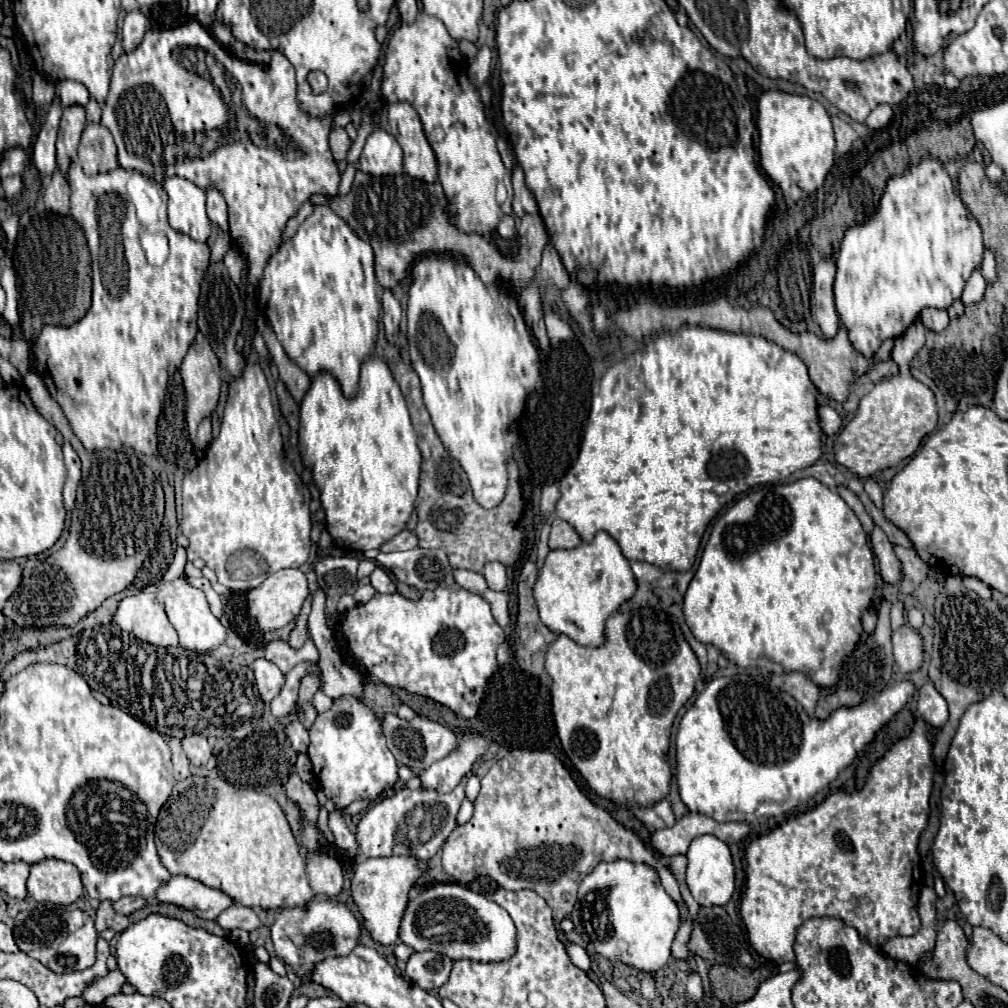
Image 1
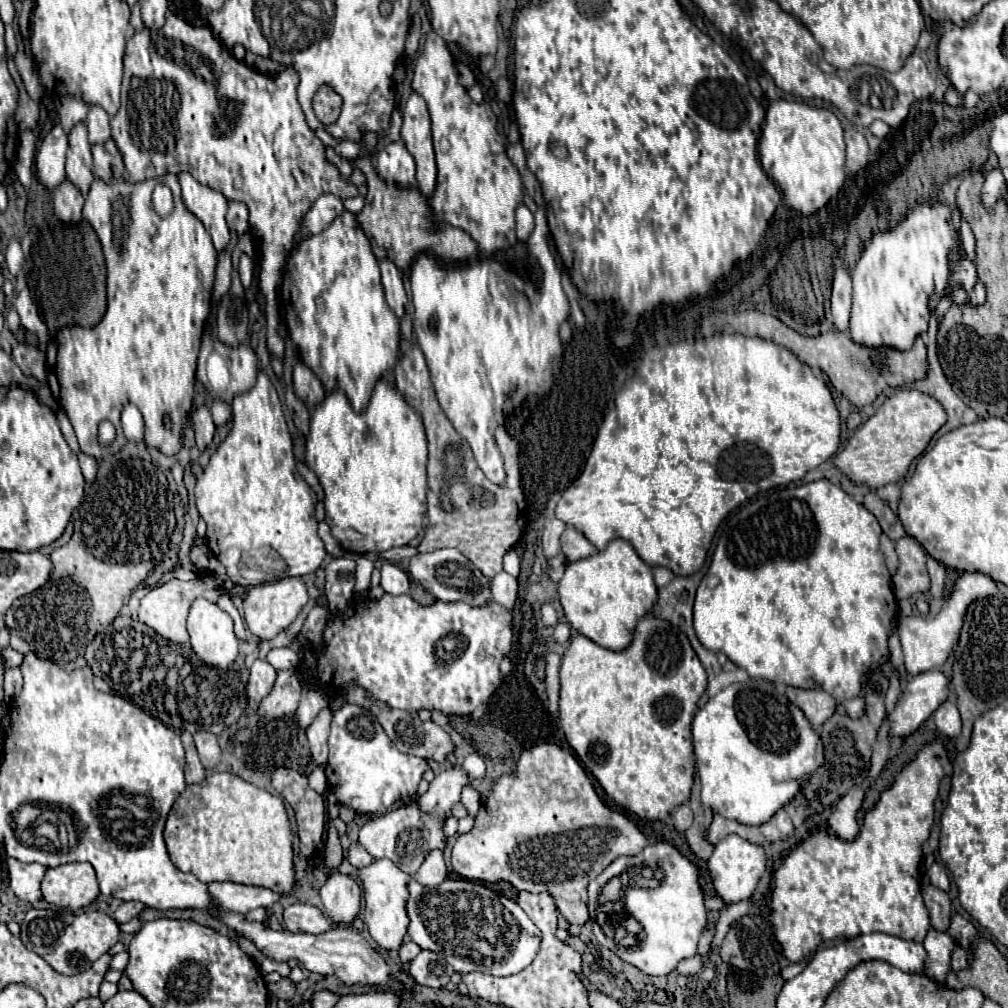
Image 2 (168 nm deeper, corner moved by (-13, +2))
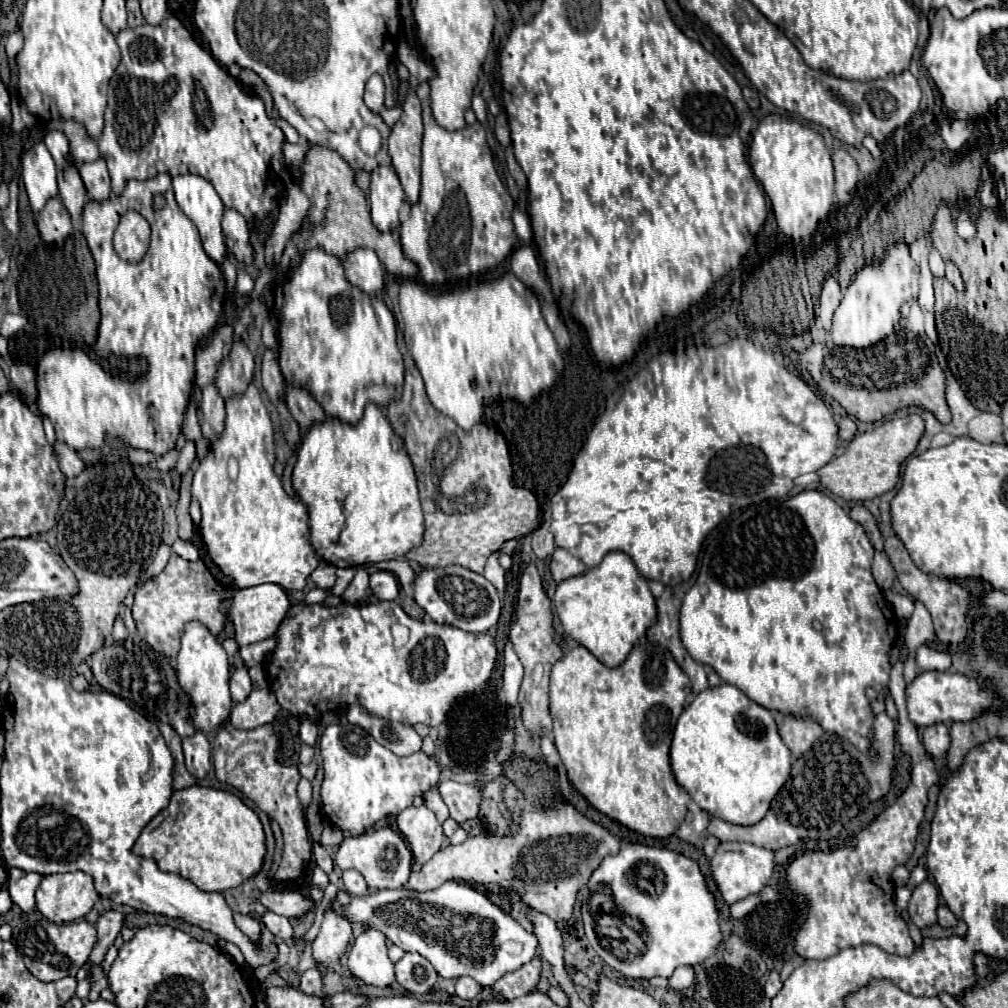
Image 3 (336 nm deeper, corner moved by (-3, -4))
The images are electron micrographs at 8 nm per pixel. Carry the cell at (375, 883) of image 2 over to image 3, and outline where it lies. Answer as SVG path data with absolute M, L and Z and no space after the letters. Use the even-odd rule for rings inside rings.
M367 928L349 952L349 970L371 986L391 986L395 980L393 962L387 956L387 938L375 928Z

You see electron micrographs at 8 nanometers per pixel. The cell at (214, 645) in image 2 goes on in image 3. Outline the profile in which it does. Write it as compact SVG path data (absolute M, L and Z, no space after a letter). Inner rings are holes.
M191 622L185 628L185 634L181 638L181 650L175 660L175 672L177 672L177 682L185 696L191 702L191 722L197 730L201 732L213 732L219 728L231 714L231 694L229 694L229 662L227 654L221 648L221 644L207 632L207 628L199 622Z

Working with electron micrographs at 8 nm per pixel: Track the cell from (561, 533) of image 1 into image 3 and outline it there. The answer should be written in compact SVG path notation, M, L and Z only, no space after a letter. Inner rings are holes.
M555 548L553 556L551 556L551 574L553 574L553 580L559 584L567 578L573 578L573 576L581 576L585 572L585 564L571 556L567 550L563 548Z

